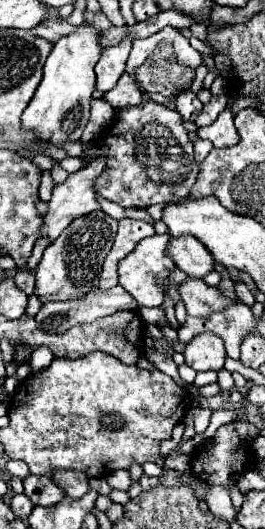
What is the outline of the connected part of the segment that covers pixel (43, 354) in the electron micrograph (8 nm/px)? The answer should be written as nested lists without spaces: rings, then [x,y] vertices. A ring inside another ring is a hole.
[[[47,346],[36,348],[30,357],[30,365],[33,373],[48,367],[53,359],[54,355]]]

